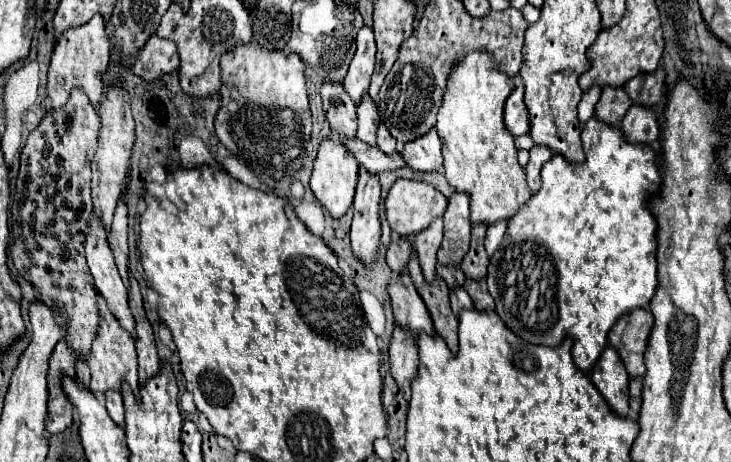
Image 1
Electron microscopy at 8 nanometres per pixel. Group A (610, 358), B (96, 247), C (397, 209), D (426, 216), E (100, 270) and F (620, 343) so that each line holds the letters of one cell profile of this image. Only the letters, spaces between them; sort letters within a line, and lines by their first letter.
A
B E
C D
F

